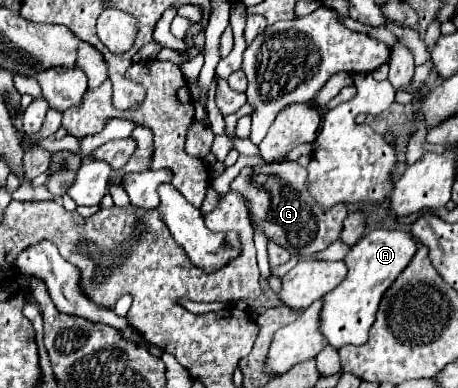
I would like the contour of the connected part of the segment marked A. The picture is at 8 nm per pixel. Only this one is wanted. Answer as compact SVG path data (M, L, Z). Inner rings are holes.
M387 229L369 231L355 247L349 249L347 257L343 259L347 265L347 277L343 279L343 283L339 283L333 291L329 291L323 297L319 331L331 347L339 351L343 345L363 345L367 341L383 293L407 267L415 251L417 241L409 233Z

